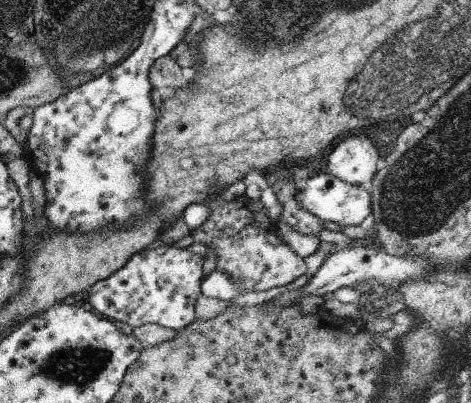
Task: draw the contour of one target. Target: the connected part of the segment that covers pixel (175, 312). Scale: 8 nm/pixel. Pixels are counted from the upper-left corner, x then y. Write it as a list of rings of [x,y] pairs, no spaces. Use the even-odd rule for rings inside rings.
[[[157,243],[132,254],[119,270],[88,288],[89,306],[112,322],[123,322],[131,328],[145,323],[177,331],[185,328],[195,319],[193,304],[199,298],[203,278],[201,255],[187,249]]]

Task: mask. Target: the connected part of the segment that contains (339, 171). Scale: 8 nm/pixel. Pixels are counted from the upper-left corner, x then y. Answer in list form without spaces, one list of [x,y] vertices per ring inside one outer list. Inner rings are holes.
[[[347,136],[337,142],[325,162],[326,172],[347,184],[367,184],[375,174],[382,154],[365,136]]]

